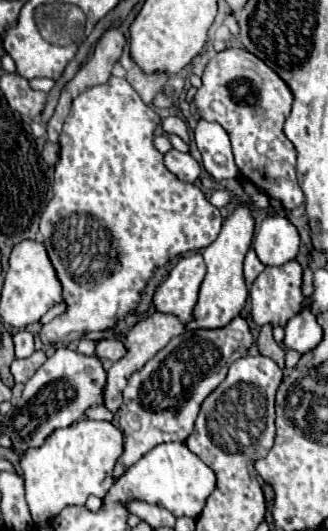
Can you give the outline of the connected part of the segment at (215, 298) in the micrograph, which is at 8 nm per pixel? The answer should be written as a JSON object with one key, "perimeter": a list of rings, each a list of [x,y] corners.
{"perimeter":[[[239,202],[233,212],[225,218],[221,232],[217,240],[207,246],[201,254],[207,264],[207,274],[199,290],[199,302],[195,306],[195,320],[187,324],[187,328],[217,328],[217,326],[227,326],[239,312],[243,310],[247,302],[247,286],[243,280],[243,258],[247,250],[251,248],[253,240],[253,230],[255,230],[255,218],[249,208],[249,204]]]}

